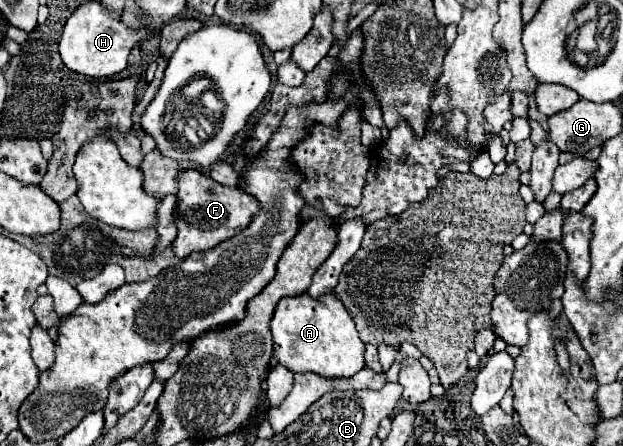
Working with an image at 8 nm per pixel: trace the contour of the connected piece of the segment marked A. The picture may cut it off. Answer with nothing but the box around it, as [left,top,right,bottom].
[271,294,365,378]

